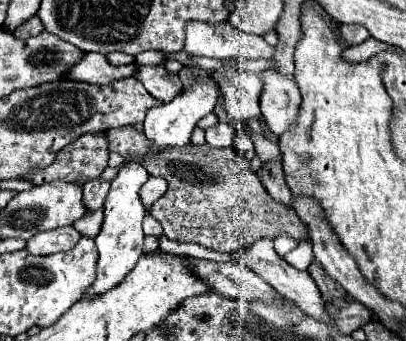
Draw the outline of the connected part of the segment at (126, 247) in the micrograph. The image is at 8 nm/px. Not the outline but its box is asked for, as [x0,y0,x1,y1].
[82,161,150,299]

